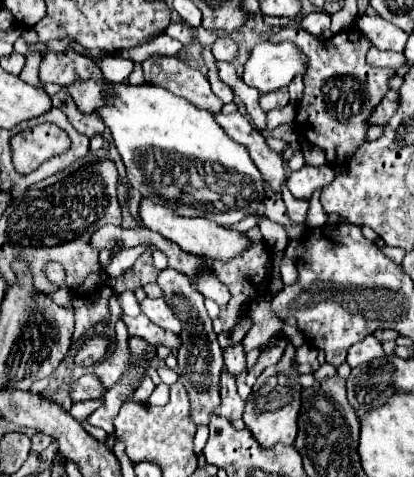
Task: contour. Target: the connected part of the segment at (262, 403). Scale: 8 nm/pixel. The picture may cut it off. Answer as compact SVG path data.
M288 343L284 349L284 355L280 363L268 367L262 371L258 381L252 387L252 393L244 407L244 423L256 437L256 441L264 447L272 447L274 443L286 443L292 445L298 433L298 415L300 415L300 373L294 367L294 355L296 349Z

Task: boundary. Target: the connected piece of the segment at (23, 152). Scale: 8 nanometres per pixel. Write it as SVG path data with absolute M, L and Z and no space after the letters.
M38 125L12 137L12 161L16 171L30 173L38 169L46 159L66 151L70 147L68 135L56 125Z

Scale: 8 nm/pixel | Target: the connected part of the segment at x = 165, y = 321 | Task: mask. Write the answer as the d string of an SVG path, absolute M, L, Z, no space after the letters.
M144 299L140 303L140 309L142 313L156 325L160 325L162 329L166 331L172 331L172 333L180 333L180 323L174 319L174 313L170 311L170 307L164 303L164 299Z

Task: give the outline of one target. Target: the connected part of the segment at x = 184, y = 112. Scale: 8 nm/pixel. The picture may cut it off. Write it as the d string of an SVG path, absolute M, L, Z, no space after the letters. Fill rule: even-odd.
M94 81L74 83L68 87L70 95L74 97L76 105L84 113L98 111L104 125L114 135L114 145L118 153L122 155L122 161L126 165L128 181L130 185L142 193L142 197L148 197L156 203L162 203L164 207L172 207L178 215L184 217L206 217L210 221L216 221L222 227L232 227L238 221L254 215L258 209L258 203L266 199L264 191L264 179L256 165L252 163L248 149L234 139L228 139L224 135L224 129L216 123L214 115L198 109L196 105L188 103L186 99L180 99L172 95L170 91L156 87L156 85L116 85L114 91L108 95L100 95L100 85ZM220 173L234 173L236 177L220 177Z

